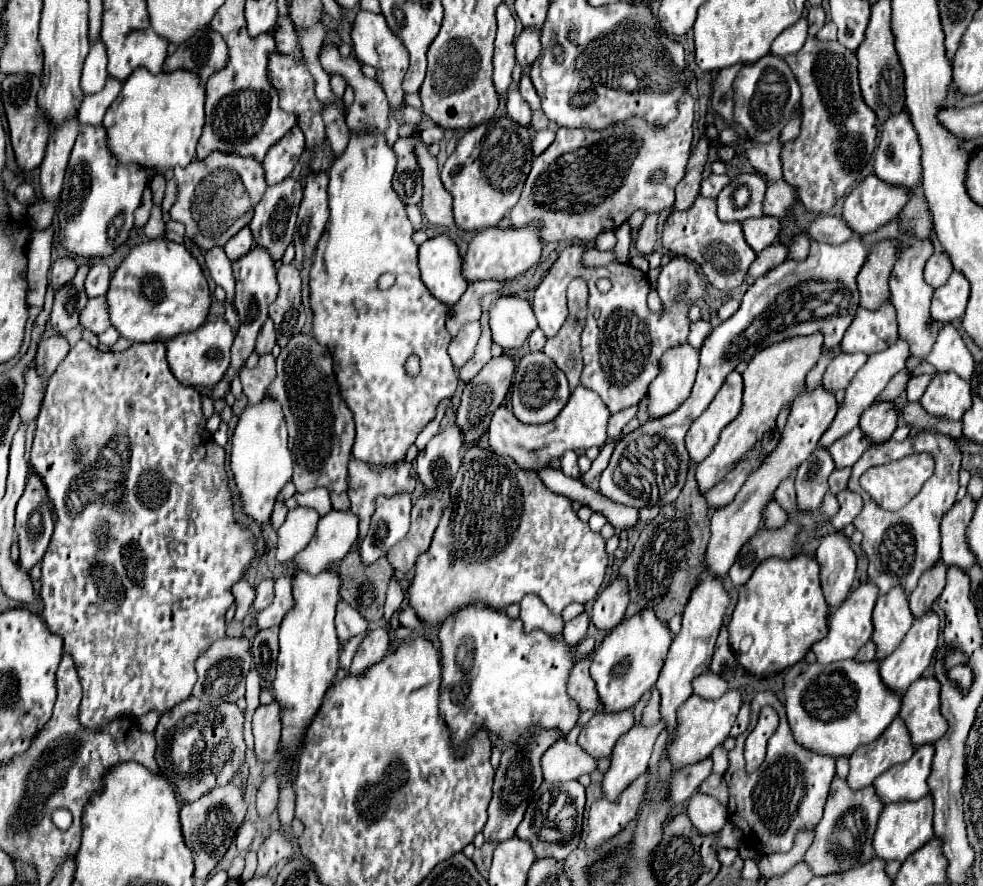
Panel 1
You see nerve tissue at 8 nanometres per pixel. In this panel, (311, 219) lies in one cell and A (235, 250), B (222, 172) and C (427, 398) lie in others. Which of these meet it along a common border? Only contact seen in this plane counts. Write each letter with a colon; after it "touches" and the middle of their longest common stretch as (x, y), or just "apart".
A: apart
B: apart
C: touches (327, 217)

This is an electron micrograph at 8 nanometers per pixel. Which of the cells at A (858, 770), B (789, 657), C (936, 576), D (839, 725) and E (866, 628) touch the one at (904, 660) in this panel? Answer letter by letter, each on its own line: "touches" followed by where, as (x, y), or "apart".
A: apart
B: apart
C: touches (922, 615)
D: touches (884, 684)
E: apart

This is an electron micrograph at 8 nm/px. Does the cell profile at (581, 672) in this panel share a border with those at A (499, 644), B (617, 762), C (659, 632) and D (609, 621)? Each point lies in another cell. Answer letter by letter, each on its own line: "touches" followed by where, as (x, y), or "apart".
A: touches (568, 692)
B: apart
C: touches (595, 685)
D: apart

